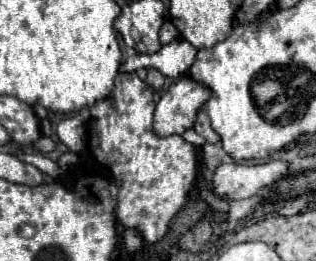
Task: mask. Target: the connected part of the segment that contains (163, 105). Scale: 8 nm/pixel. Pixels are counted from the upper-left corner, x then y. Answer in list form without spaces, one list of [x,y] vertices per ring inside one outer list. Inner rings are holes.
[[[189,77],[175,81],[155,109],[155,133],[159,137],[183,135],[195,123],[195,115],[209,99],[209,89]]]

